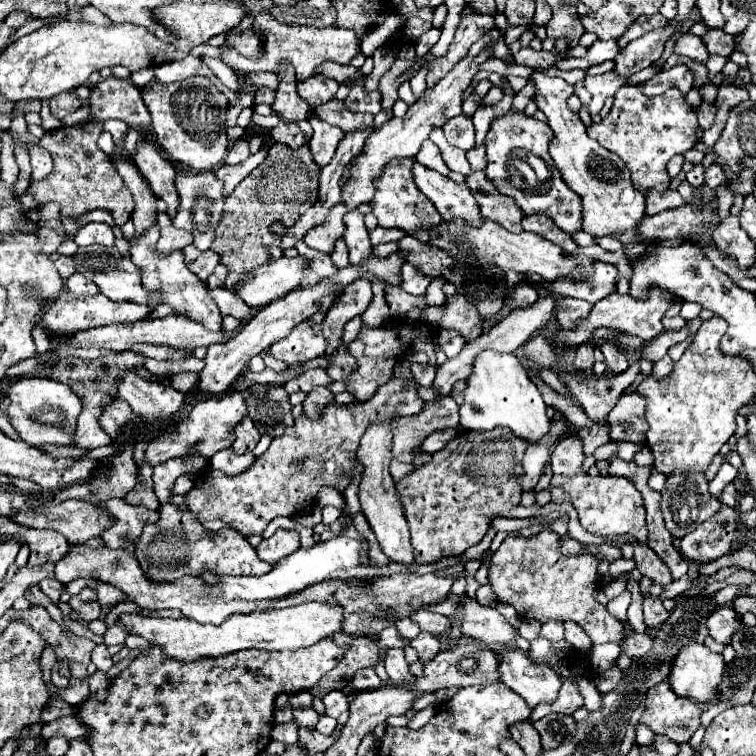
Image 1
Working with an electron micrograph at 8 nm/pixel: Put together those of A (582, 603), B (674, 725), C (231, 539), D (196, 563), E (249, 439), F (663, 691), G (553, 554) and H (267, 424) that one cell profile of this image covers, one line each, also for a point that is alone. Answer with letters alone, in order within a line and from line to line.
A G
B F
C D
E
H

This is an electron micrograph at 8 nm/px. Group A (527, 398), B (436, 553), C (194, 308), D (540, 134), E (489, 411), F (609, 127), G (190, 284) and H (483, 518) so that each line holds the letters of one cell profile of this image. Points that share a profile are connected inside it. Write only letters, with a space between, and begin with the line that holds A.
A E
B H
C G
D
F

